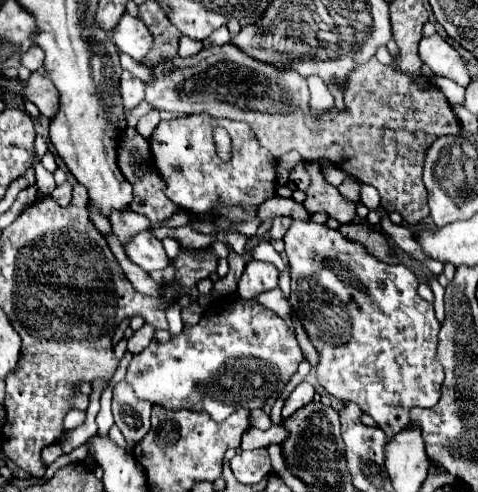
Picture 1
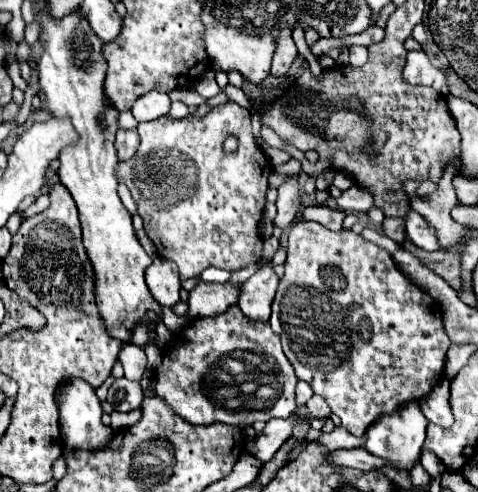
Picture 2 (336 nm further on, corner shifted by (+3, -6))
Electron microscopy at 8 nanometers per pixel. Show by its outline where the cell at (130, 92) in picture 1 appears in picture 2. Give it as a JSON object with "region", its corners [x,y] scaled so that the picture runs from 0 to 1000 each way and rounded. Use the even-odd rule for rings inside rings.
{"region":[[[310,187],[276,211],[276,232],[289,248],[326,244],[351,232],[351,224],[356,224],[356,199],[351,191],[339,191],[339,187]]]}

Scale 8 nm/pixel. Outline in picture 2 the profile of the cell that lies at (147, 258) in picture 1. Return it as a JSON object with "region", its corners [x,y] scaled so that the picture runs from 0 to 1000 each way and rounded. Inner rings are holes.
{"region":[[[322,524],[314,545],[305,549],[305,577],[314,585],[314,598],[335,622],[360,626],[377,602],[377,565],[372,565],[372,541],[343,524]]]}

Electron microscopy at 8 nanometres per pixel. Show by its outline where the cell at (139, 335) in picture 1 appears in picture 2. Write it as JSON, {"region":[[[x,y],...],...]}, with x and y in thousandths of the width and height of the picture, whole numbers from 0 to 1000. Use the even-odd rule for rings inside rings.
{"region":[[[414,573],[410,585],[397,593],[393,606],[393,650],[423,646],[423,642],[444,642],[477,630],[477,622],[494,618],[494,606],[502,598],[502,585],[473,573],[473,577],[435,577],[435,573]]]}

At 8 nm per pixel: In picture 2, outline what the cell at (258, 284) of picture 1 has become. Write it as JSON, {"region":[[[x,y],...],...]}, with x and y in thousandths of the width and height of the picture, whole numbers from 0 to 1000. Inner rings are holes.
{"region":[[[569,537],[544,541],[544,549],[502,585],[498,622],[510,634],[510,642],[527,650],[561,650],[577,585],[582,561],[573,557]]]}

